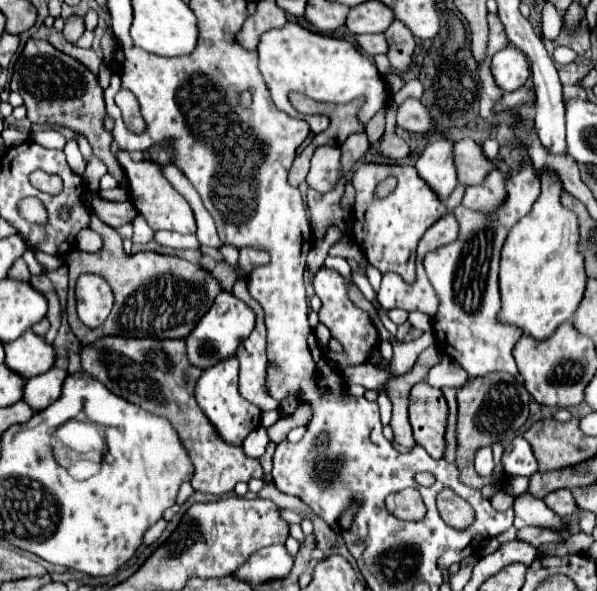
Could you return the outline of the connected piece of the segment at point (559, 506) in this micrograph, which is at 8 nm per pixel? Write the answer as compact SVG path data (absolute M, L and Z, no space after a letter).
M557 489L557 491L549 493L543 501L547 503L547 507L551 511L555 511L561 517L571 517L577 511L577 503L573 501L573 495L569 489Z

